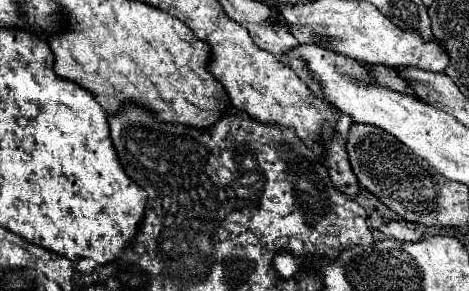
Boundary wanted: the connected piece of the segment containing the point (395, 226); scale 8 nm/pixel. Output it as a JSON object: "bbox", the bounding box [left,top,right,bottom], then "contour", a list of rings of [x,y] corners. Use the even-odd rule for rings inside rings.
{"bbox":[379,220,423,242],"contour":[[[403,220],[383,224],[379,231],[385,235],[397,237],[396,239],[400,241],[417,242],[423,237],[421,230],[409,228]]]}

